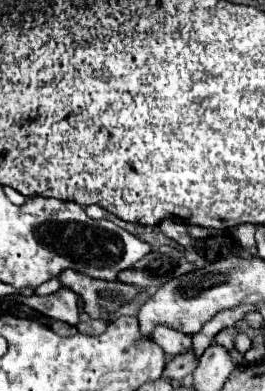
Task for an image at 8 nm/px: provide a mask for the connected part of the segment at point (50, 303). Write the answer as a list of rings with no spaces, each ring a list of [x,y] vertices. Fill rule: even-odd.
[[[60,289],[48,297],[22,297],[22,303],[60,321],[66,321],[70,325],[76,325],[80,321],[78,317],[78,297],[70,289]]]

